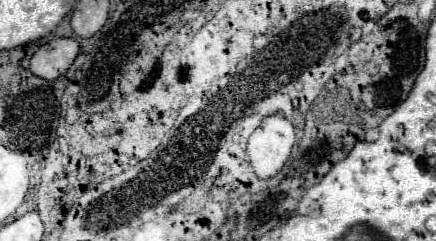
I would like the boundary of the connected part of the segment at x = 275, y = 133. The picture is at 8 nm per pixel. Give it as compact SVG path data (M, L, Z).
M267 116L261 126L251 134L247 156L255 174L261 180L269 180L281 172L285 166L291 148L295 144L295 128L293 124L279 116Z

